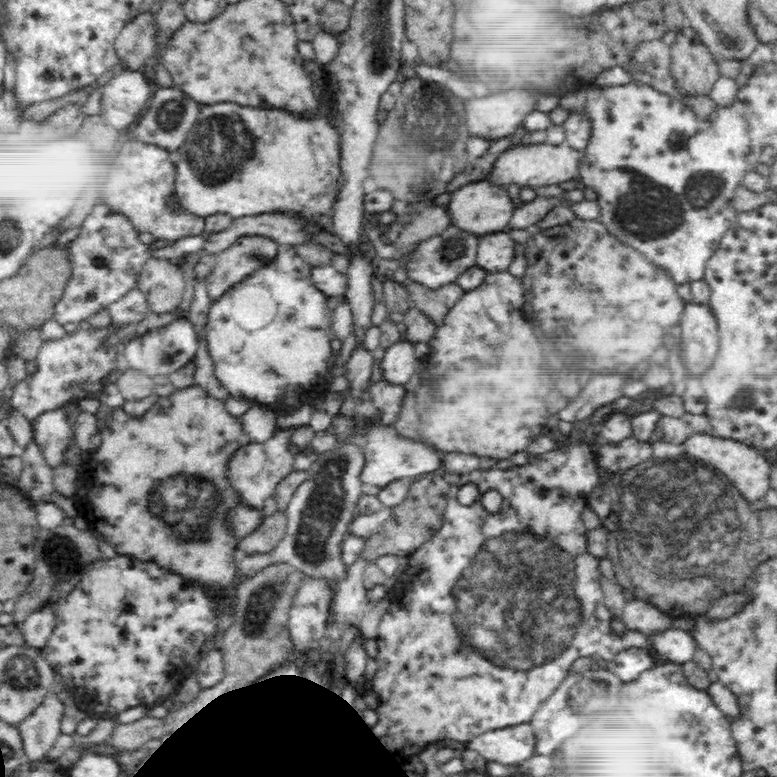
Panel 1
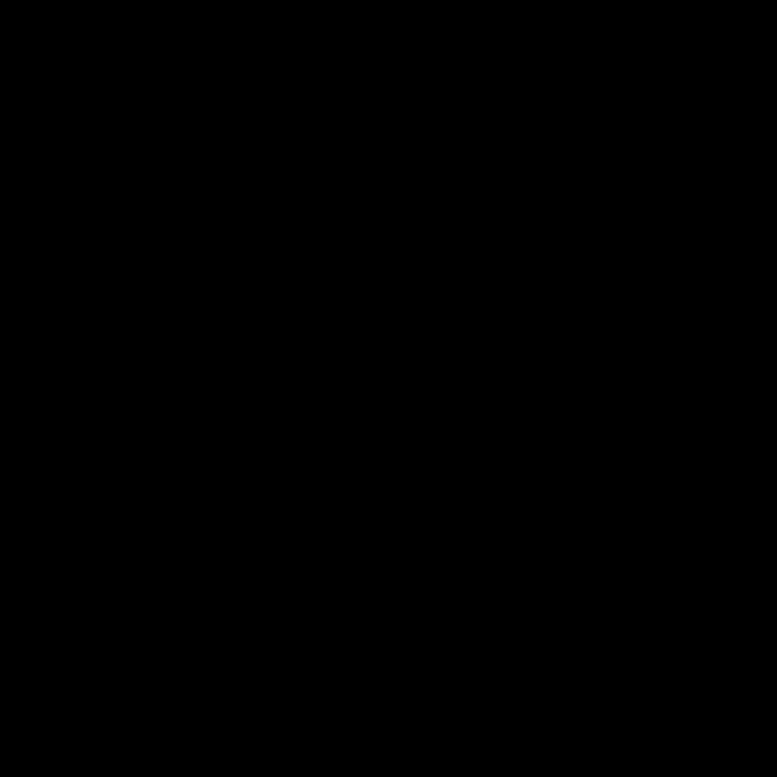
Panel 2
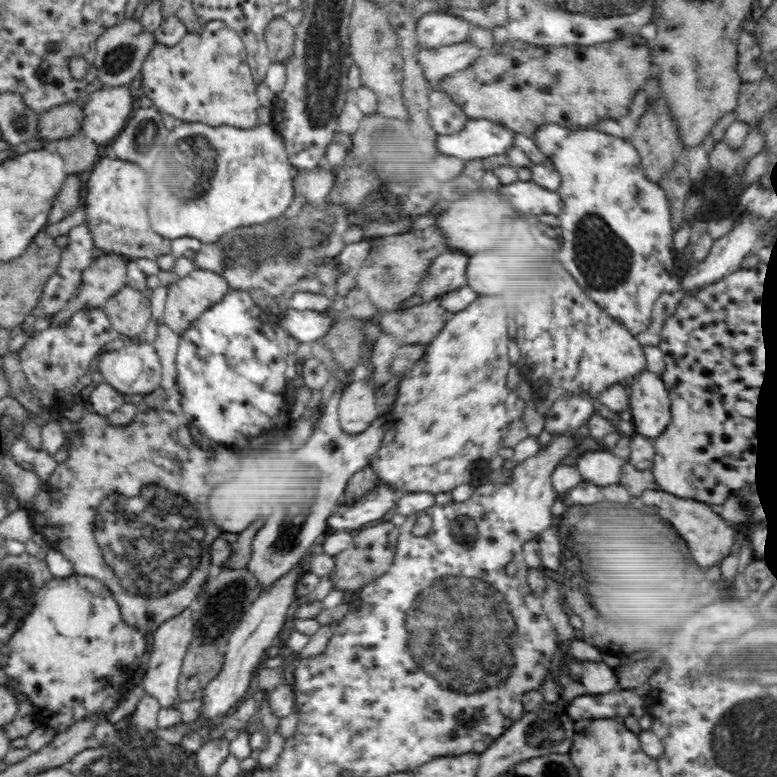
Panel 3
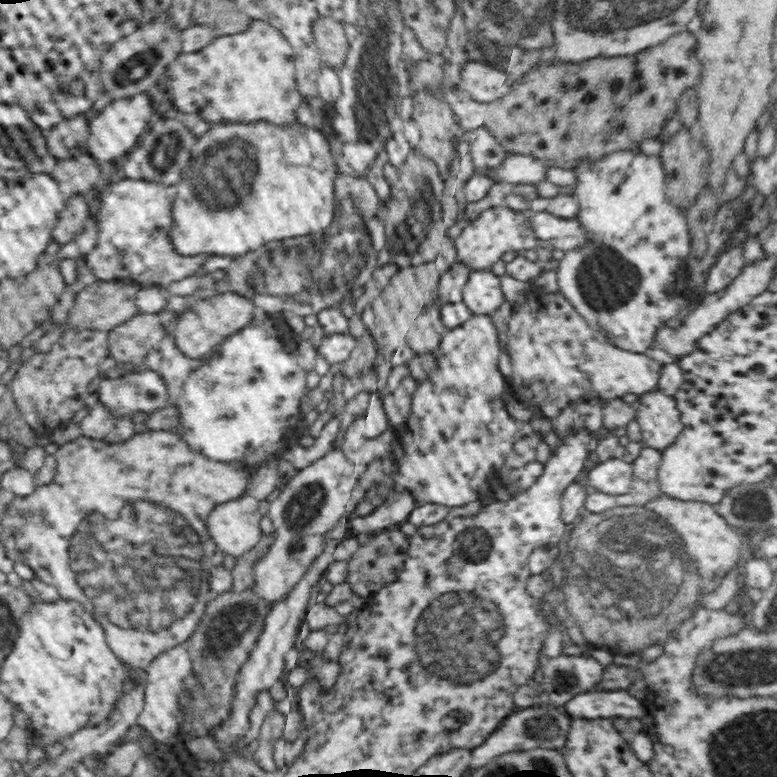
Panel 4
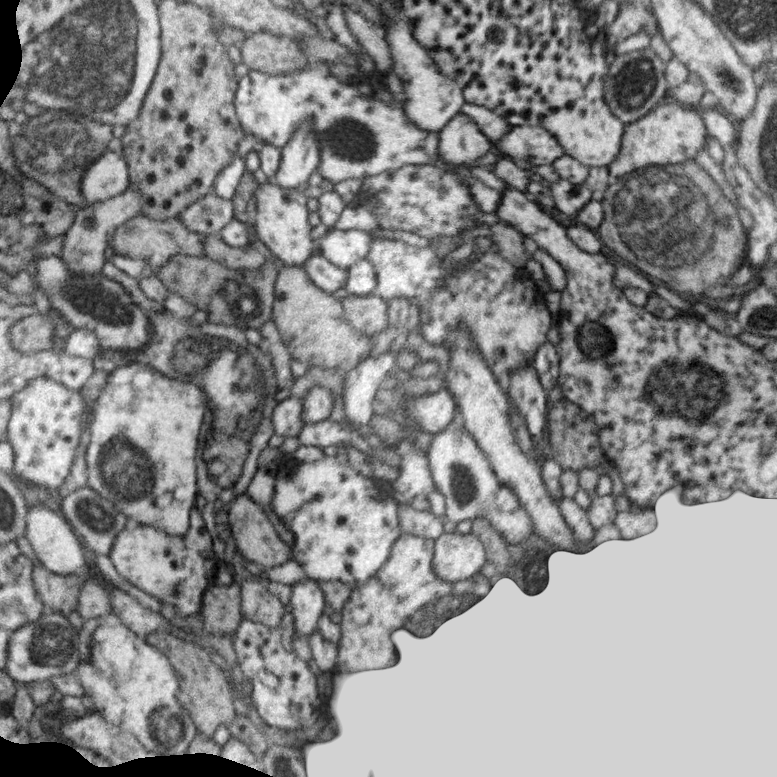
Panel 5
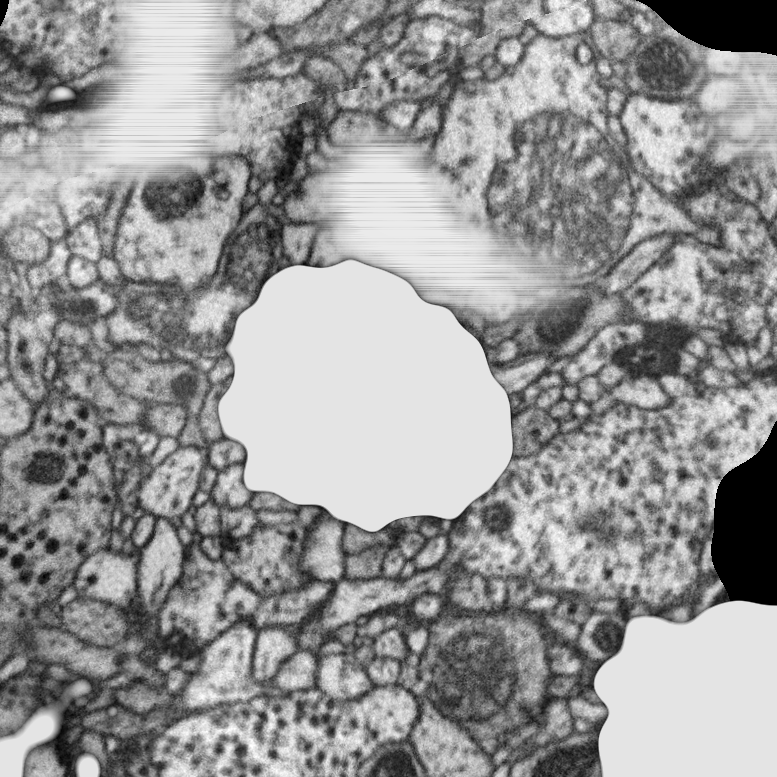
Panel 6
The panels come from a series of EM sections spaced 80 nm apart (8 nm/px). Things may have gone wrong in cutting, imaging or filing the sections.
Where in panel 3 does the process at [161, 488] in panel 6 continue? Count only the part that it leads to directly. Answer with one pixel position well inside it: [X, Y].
[471, 227]

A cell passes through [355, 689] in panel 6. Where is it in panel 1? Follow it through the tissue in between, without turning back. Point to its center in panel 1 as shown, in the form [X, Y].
[700, 342]

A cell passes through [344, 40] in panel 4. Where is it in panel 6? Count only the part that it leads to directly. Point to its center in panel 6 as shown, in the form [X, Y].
[28, 245]

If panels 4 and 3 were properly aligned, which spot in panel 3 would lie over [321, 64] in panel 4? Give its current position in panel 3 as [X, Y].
[269, 59]

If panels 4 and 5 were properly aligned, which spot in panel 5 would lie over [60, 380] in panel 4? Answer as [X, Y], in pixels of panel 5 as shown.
[280, 681]

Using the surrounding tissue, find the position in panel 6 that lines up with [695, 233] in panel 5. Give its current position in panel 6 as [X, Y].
[504, 684]

